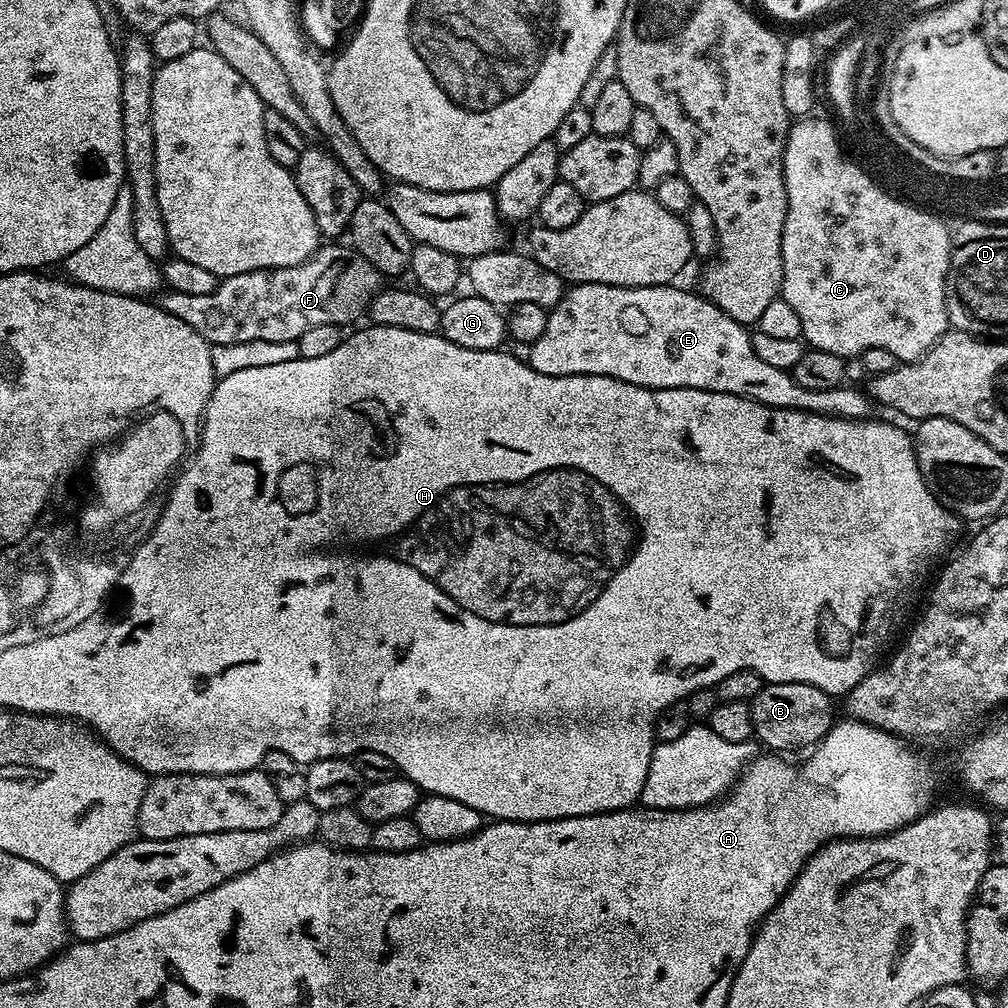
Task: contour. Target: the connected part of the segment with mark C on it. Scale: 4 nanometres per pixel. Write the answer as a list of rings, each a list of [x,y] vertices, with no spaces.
[[[821,119],[811,120],[807,121],[809,122],[808,129],[805,127],[794,138],[787,136],[784,147],[784,181],[788,195],[788,209],[782,230],[784,277],[780,287],[780,296],[786,302],[790,302],[794,314],[798,314],[798,322],[802,322],[802,339],[809,349],[826,351],[845,358],[851,358],[851,356],[858,358],[866,350],[881,348],[890,350],[890,354],[894,354],[897,361],[917,360],[919,356],[926,355],[950,328],[946,310],[946,278],[952,261],[953,233],[948,226],[938,222],[936,215],[920,216],[920,212],[908,212],[908,208],[900,208],[900,204],[893,203],[887,196],[881,195],[876,188],[872,187],[872,184],[869,184],[865,176],[861,175],[860,171],[841,159],[836,148],[836,141],[832,139],[832,132],[826,130],[824,122]]]

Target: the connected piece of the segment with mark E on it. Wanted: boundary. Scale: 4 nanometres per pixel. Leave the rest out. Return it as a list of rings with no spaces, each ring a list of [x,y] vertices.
[[[609,284],[571,285],[561,300],[551,307],[542,338],[538,338],[538,342],[531,344],[532,353],[528,363],[531,364],[535,372],[543,376],[609,376],[643,388],[692,388],[695,392],[721,392],[722,394],[750,398],[754,402],[762,402],[767,408],[797,408],[799,412],[813,412],[819,416],[837,416],[843,420],[867,420],[873,415],[874,404],[867,391],[860,389],[859,392],[858,389],[848,388],[848,386],[818,389],[806,389],[800,386],[792,377],[791,371],[783,372],[778,370],[778,366],[769,366],[768,363],[762,362],[762,358],[758,358],[758,354],[754,354],[752,332],[745,325],[734,322],[734,318],[730,318],[730,314],[723,312],[717,304],[710,302],[702,294],[697,294],[695,291],[693,291],[694,293],[687,292],[684,288],[676,287],[672,284],[659,284],[645,288],[619,288]]]

